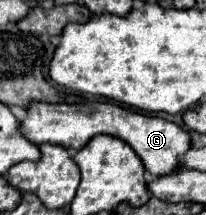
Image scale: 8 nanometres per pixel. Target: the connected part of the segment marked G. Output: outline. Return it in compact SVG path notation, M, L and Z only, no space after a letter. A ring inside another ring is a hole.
M32 102L26 108L26 118L20 120L22 136L34 144L58 144L68 150L82 150L94 136L108 134L120 138L140 156L144 170L152 176L164 176L180 168L178 156L190 148L190 136L184 128L176 126L158 116L128 110L110 102L90 102L90 104L46 104Z

